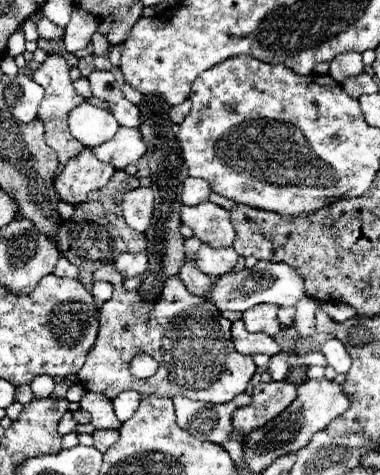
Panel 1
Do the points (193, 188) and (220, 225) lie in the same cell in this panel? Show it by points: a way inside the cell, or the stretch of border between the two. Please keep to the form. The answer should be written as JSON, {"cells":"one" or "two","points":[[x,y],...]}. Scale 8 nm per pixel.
{"cells":"two","points":[[183,205],[197,206],[198,204],[202,204],[202,202],[208,201]]}

